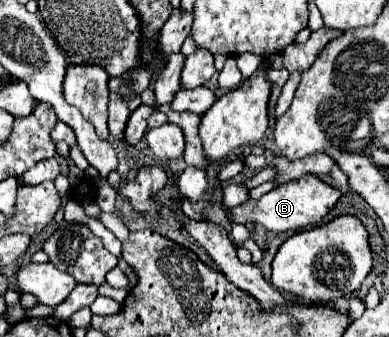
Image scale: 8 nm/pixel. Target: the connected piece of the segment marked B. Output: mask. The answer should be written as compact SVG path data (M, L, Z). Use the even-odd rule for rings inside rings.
M307 174L307 178L299 178L299 182L287 182L287 186L273 188L259 200L247 200L243 206L237 206L235 210L231 210L231 220L239 222L239 224L255 222L271 232L285 232L285 230L317 226L333 210L333 206L339 202L339 198L341 198L339 190L325 184L317 176Z

